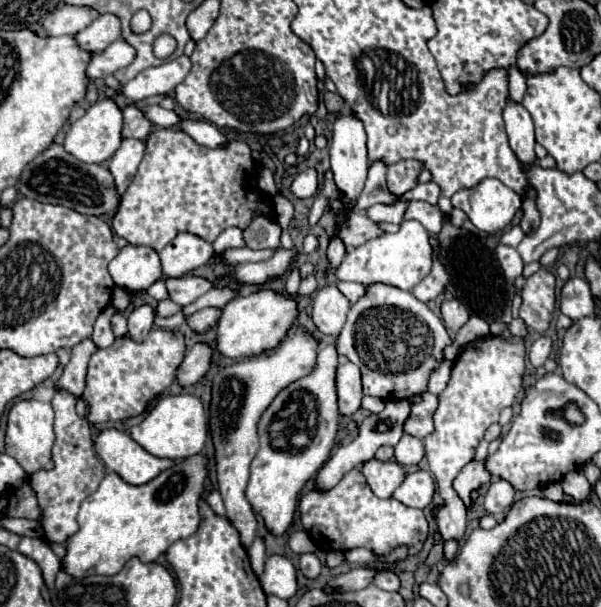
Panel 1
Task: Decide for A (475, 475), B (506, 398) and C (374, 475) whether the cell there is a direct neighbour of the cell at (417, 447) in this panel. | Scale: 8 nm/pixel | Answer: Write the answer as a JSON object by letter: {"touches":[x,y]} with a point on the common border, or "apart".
{"A":"apart","B":{"touches":[424,449]},"C":{"touches":[401,464]}}

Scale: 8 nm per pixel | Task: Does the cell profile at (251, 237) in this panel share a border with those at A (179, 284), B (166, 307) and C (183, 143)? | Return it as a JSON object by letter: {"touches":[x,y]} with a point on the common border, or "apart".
{"A":"apart","B":"apart","C":{"touches":[256,214]}}

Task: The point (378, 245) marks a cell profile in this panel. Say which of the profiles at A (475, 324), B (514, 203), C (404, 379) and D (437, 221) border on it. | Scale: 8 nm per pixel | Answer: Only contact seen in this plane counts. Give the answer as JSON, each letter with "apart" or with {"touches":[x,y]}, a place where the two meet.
{"A":"apart","B":"apart","C":{"touches":[389,284]},"D":{"touches":[421,224]}}

